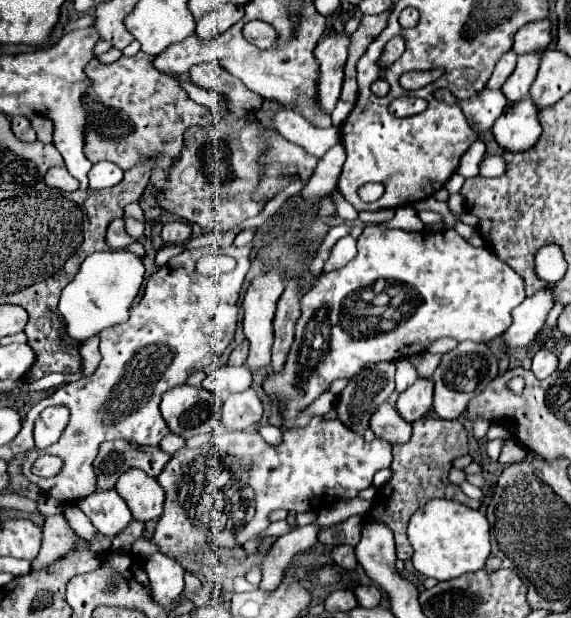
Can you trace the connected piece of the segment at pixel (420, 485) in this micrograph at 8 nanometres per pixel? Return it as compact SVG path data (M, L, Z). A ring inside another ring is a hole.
M425 417L425 419L419 419L419 423L413 423L413 435L407 443L393 445L393 463L391 463L393 477L383 489L377 489L379 493L375 495L367 517L373 521L385 523L393 531L395 545L397 545L397 559L401 561L411 559L413 551L407 541L407 523L411 515L419 507L423 507L427 501L441 497L441 499L453 499L453 501L465 503L471 509L479 509L481 503L475 499L469 499L461 491L459 485L455 487L449 481L449 489L447 489L447 475L451 471L451 463L455 457L467 455L469 451L467 441L469 441L467 431L459 421L443 421L435 417ZM377 501L381 501L383 505L377 505Z

